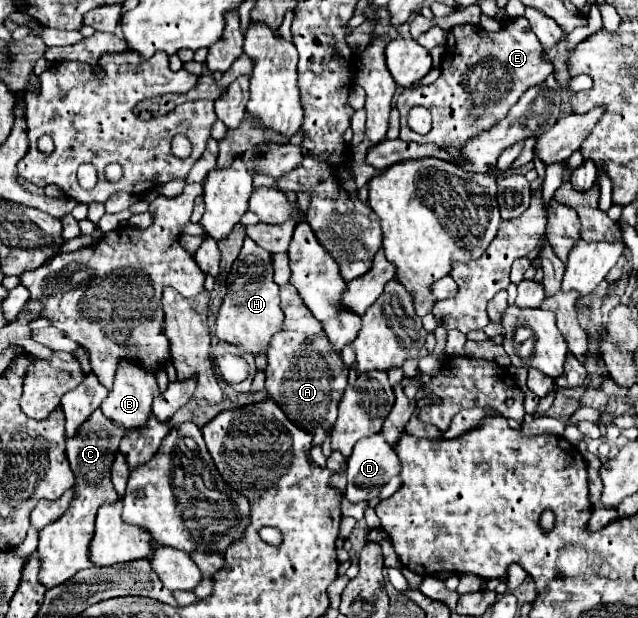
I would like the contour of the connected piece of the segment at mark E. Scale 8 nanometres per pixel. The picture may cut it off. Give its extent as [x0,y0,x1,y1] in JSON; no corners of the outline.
[398,18,552,154]

